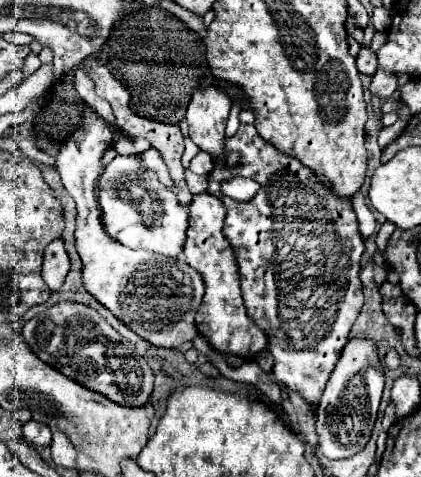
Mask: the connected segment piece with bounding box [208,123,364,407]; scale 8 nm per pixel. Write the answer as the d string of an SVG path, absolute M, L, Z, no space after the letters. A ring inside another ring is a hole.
M240 125L238 133L226 137L224 153L240 153L238 165L228 165L226 155L216 157L214 171L208 175L208 193L218 197L226 207L224 237L236 251L240 265L242 297L248 317L266 333L268 349L274 357L272 373L278 381L298 391L314 407L320 401L320 393L340 359L354 319L358 317L364 295L360 283L360 257L364 253L364 239L358 229L356 213L344 197L338 197L326 185L318 183L318 177L306 165L300 165L296 157L280 153L272 143L262 139L254 125ZM228 177L250 177L260 185L256 197L248 203L234 201L220 193L220 181Z

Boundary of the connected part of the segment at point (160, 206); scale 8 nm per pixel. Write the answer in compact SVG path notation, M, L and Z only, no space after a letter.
M116 155L108 163L100 177L100 209L106 233L130 249L146 249L166 257L178 257L184 247L188 213L152 171L140 167L134 155Z

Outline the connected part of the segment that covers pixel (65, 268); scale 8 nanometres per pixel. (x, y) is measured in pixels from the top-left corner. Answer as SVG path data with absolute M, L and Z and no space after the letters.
M58 237L44 249L44 265L42 265L42 279L50 287L50 291L56 291L62 287L64 277L70 271L70 257L64 249L64 239Z

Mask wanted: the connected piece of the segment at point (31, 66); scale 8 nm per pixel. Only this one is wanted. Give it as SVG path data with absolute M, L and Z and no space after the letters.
M30 53L30 55L26 57L26 61L24 61L24 67L20 69L20 75L22 75L22 79L28 79L32 73L36 73L36 69L38 69L38 67L40 67L38 55Z

